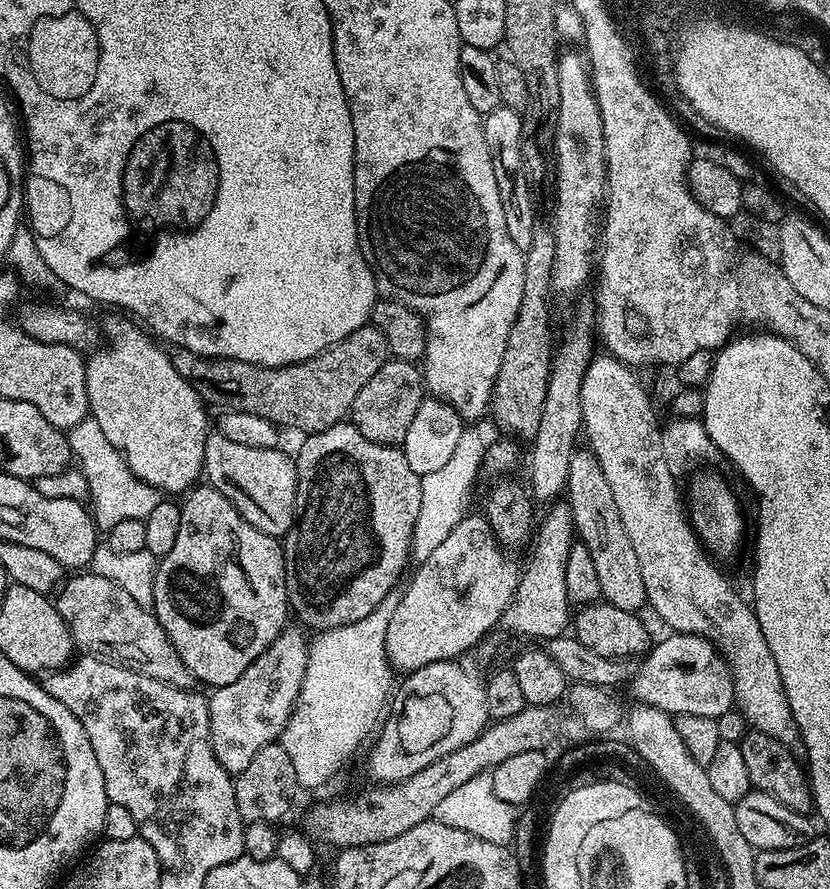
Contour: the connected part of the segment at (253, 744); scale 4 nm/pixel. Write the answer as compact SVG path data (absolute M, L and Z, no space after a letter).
M284 627L278 638L234 682L208 696L210 742L218 762L222 762L227 772L238 774L246 770L262 746L277 743L296 706L306 674L310 640L304 637L303 627L292 627Z

